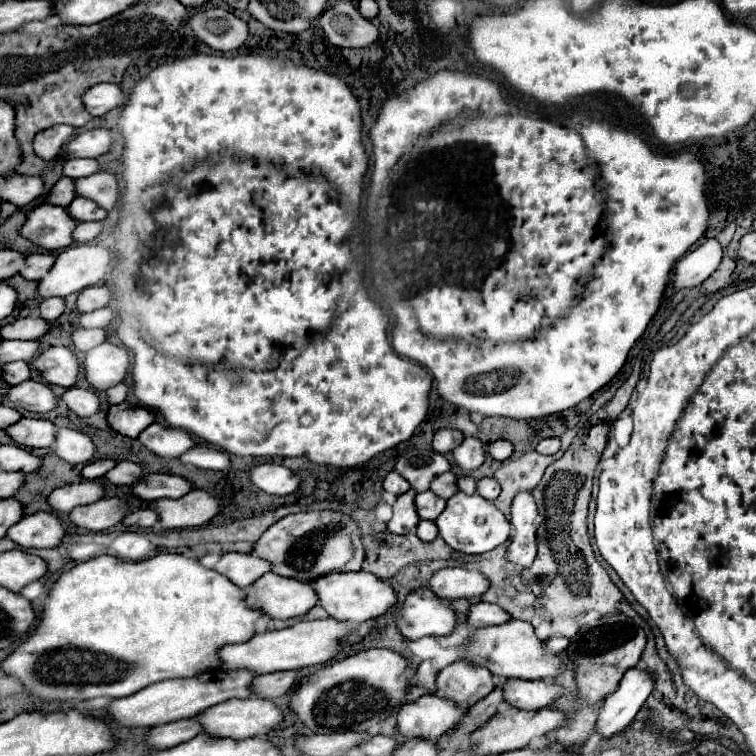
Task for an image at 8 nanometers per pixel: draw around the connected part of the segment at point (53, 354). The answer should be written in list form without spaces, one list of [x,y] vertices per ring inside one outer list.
[[[66,346],[44,350],[36,358],[34,368],[42,374],[42,378],[48,384],[56,384],[64,388],[72,388],[82,372],[76,354]]]

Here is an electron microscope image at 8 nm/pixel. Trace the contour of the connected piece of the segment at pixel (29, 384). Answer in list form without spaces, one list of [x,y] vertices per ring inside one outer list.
[[[26,380],[18,386],[12,386],[8,392],[8,398],[16,410],[28,410],[36,414],[54,410],[58,402],[52,388],[36,380]]]

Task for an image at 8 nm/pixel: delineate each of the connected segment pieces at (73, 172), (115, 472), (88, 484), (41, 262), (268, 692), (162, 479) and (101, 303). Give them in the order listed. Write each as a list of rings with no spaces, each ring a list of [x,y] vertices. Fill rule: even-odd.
[[[74,158],[64,164],[64,176],[68,176],[68,178],[84,178],[84,176],[96,174],[100,170],[102,170],[102,166],[94,158],[82,158],[82,160]]]
[[[118,462],[108,474],[106,480],[120,486],[120,484],[136,484],[142,476],[140,464],[130,464],[130,462]]]
[[[80,480],[74,484],[66,484],[62,488],[56,488],[48,496],[48,502],[54,510],[68,514],[76,506],[86,506],[86,504],[102,500],[102,496],[104,496],[104,486],[100,482]]]
[[[30,254],[30,256],[26,256],[20,276],[26,280],[38,282],[38,280],[42,280],[42,276],[46,276],[46,272],[50,272],[54,260],[56,260],[54,254]]]
[[[274,672],[274,674],[266,674],[266,676],[258,676],[254,680],[254,692],[256,696],[262,698],[278,698],[282,694],[286,694],[294,682],[296,682],[296,672]]]
[[[146,474],[134,486],[134,494],[142,500],[182,498],[190,490],[194,490],[194,484],[190,484],[186,478],[176,474]]]
[[[90,286],[80,292],[76,304],[80,312],[92,312],[98,308],[106,308],[110,300],[112,300],[112,292],[106,286]]]

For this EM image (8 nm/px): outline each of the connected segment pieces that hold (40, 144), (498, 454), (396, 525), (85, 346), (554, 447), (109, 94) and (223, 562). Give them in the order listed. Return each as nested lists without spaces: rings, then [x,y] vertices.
[[[54,126],[54,128],[48,128],[48,130],[42,130],[36,134],[34,138],[34,152],[44,158],[44,160],[54,160],[60,150],[62,150],[62,144],[74,134],[74,126]]]
[[[496,440],[494,444],[490,444],[490,448],[488,448],[488,454],[494,458],[494,460],[506,460],[506,458],[510,458],[510,454],[512,454],[512,442],[508,442],[508,440]]]
[[[410,488],[406,494],[400,494],[398,500],[394,502],[394,516],[388,522],[388,530],[394,534],[408,534],[410,530],[416,528],[416,524],[420,522],[420,516],[416,514],[414,508],[414,496],[416,492]]]
[[[78,328],[72,336],[76,350],[80,352],[88,352],[94,346],[106,342],[106,330],[92,330],[92,328]]]
[[[546,438],[536,446],[536,450],[540,454],[556,454],[560,450],[560,438]]]
[[[96,84],[94,88],[86,90],[84,104],[92,116],[104,116],[106,112],[122,106],[126,102],[124,92],[118,84]]]
[[[230,552],[220,558],[220,562],[214,566],[214,570],[228,576],[228,580],[234,582],[236,586],[248,588],[250,584],[254,584],[254,580],[258,580],[260,576],[264,576],[272,568],[266,560],[256,558],[254,554]]]

